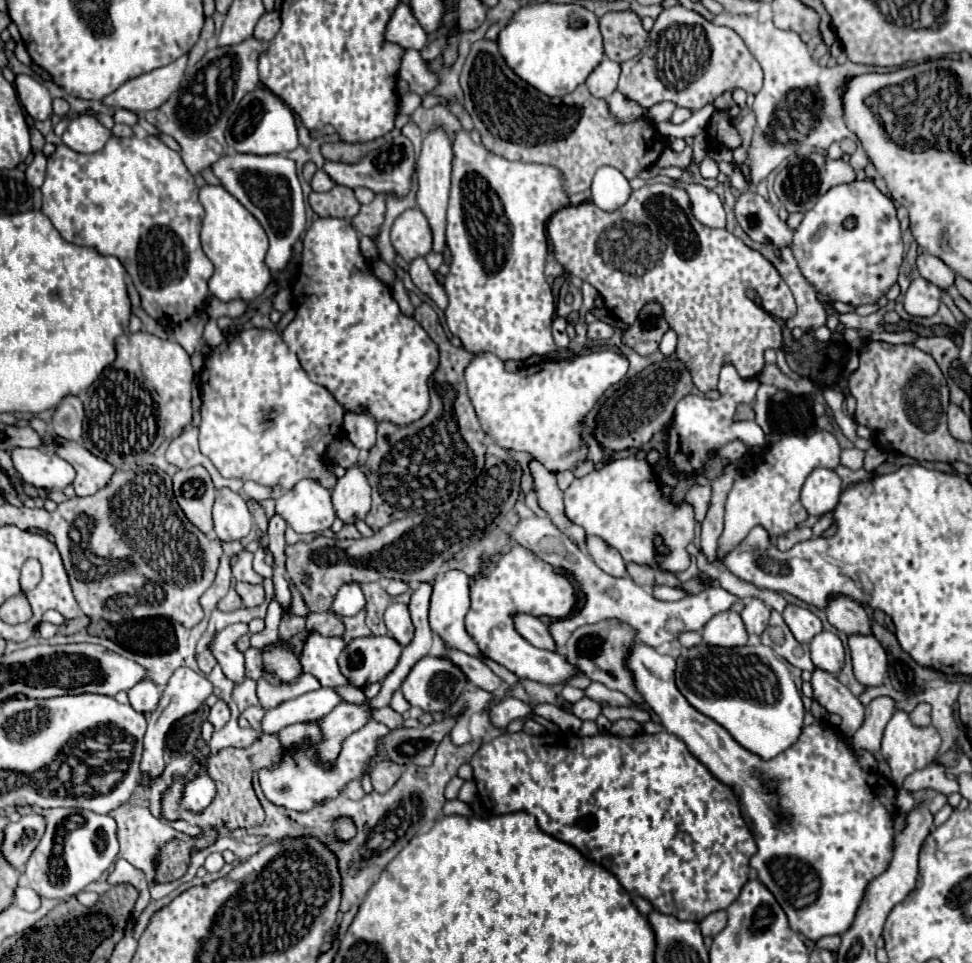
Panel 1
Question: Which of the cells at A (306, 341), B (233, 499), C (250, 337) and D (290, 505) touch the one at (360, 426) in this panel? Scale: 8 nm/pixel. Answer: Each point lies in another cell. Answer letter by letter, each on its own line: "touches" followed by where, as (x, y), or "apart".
A: touches (363, 412)
B: apart
C: touches (342, 422)
D: apart

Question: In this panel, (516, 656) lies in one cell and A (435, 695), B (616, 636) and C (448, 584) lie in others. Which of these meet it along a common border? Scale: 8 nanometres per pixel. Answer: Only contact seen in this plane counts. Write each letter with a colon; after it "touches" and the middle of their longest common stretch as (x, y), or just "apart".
A: apart
B: touches (570, 663)
C: touches (477, 643)

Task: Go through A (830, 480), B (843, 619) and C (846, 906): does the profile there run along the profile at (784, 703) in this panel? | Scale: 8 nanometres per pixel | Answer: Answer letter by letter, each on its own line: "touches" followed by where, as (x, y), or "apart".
A: apart
B: apart
C: touches (723, 726)

